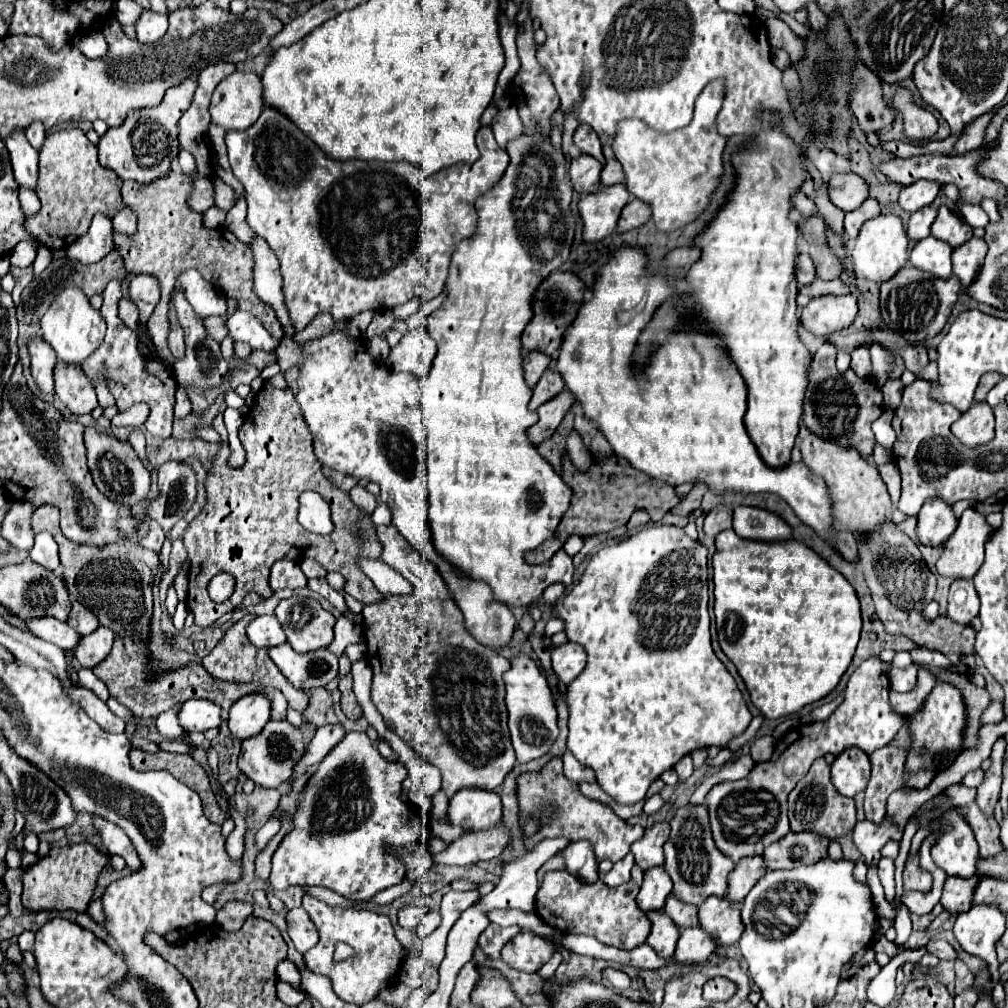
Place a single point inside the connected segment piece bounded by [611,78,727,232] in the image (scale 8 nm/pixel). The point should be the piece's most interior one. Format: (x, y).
(676, 173)

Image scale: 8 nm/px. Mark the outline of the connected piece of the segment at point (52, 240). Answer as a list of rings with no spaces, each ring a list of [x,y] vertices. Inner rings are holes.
[[[79,128],[59,130],[45,138],[39,150],[39,180],[35,192],[41,200],[41,210],[25,218],[25,230],[49,250],[67,248],[85,236],[97,212],[113,216],[123,206],[119,178],[99,164],[97,146],[93,146]]]

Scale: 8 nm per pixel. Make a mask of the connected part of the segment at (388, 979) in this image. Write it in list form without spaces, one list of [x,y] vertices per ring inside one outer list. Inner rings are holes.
[[[303,896],[303,908],[315,922],[319,930],[319,942],[315,948],[303,954],[305,964],[311,972],[319,972],[321,976],[327,976],[331,980],[333,992],[349,1002],[349,1004],[365,1004],[373,1000],[379,990],[383,990],[387,984],[397,980],[397,972],[401,966],[399,952],[403,950],[393,934],[393,926],[387,916],[367,912],[367,910],[355,910],[355,908],[343,908],[343,906],[329,906],[323,900],[315,896]],[[337,942],[345,942],[355,948],[357,956],[349,958],[345,962],[335,962],[333,952]]]

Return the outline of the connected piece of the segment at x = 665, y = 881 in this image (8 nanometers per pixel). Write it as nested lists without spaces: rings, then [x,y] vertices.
[[[663,866],[657,868],[649,868],[645,870],[645,878],[643,878],[643,886],[639,890],[637,896],[637,906],[643,912],[653,912],[653,910],[661,910],[665,906],[665,900],[671,892],[671,878],[665,872]]]

